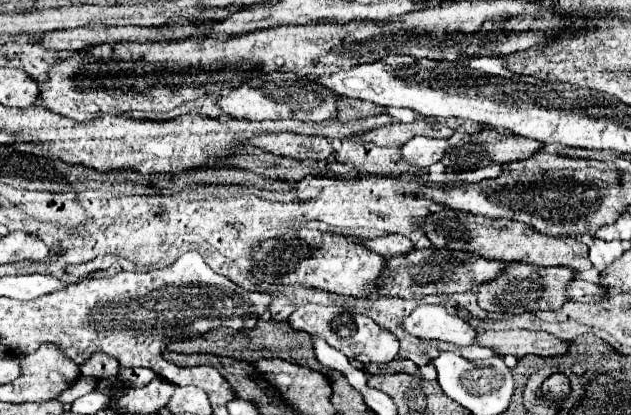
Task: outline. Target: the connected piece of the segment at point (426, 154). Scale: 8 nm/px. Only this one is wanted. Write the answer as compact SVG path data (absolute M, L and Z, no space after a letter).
M413 137L409 143L401 147L401 159L425 169L433 163L437 163L443 157L443 151L447 151L449 141L445 139L427 139L427 137Z

